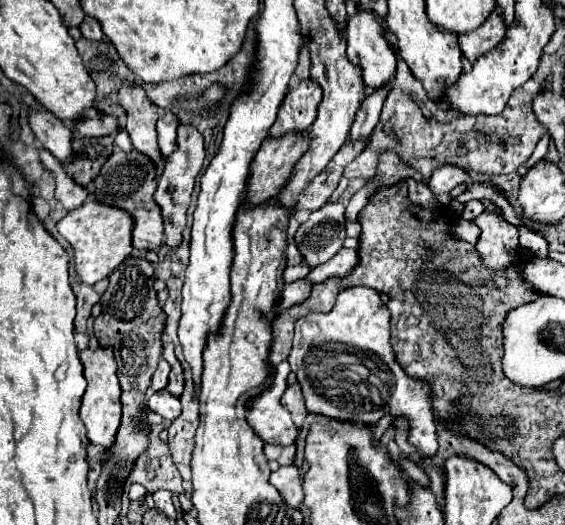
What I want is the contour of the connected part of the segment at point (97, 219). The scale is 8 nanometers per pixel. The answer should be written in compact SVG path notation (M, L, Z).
M87 201L79 209L69 211L59 223L57 231L69 241L73 247L73 259L75 259L75 271L85 285L95 285L97 281L109 277L123 261L125 257L131 255L131 229L133 229L133 219L115 207L101 205L97 201Z

